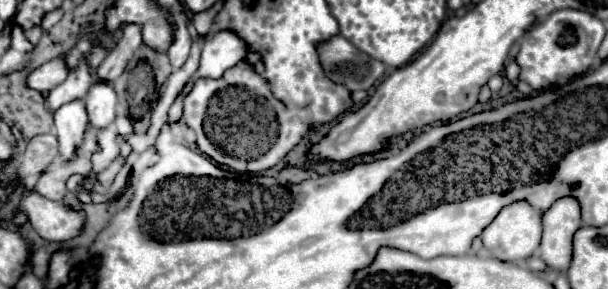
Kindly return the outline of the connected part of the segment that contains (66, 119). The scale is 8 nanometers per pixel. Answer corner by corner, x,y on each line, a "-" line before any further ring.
80,100
64,104
54,112
56,136
60,140
60,158
64,162
78,156
78,150
84,144
84,132
88,126
88,114

